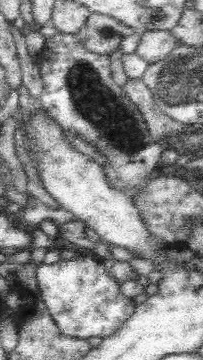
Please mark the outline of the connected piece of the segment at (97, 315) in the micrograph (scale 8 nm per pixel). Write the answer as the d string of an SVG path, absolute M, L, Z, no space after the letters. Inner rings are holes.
M88 254L49 265L42 262L37 268L37 283L54 323L62 334L72 338L108 338L135 310L133 299L121 293L120 283L106 274L98 258Z

